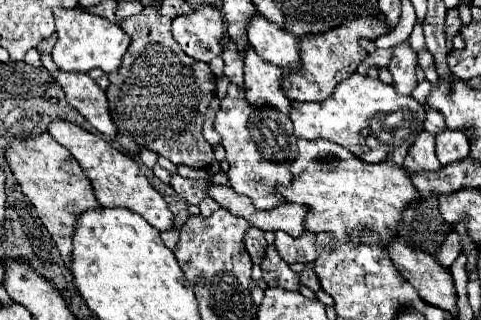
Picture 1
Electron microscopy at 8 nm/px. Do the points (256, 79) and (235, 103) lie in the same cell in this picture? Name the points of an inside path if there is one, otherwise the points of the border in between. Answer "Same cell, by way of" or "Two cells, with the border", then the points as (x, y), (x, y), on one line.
Two cells, with the border (243, 87), (247, 100), (252, 105), (256, 105), (257, 108), (262, 105), (269, 105), (272, 106), (272, 109), (277, 109), (280, 113), (289, 115)

